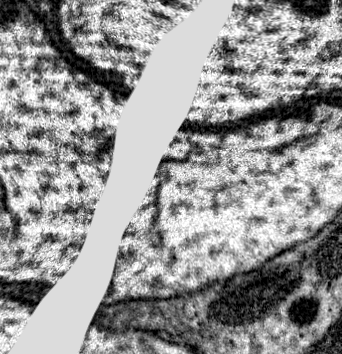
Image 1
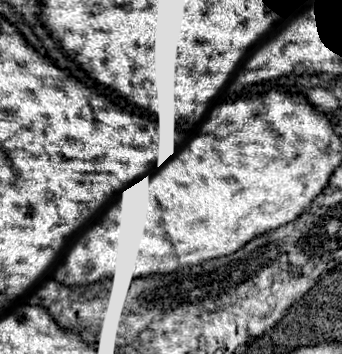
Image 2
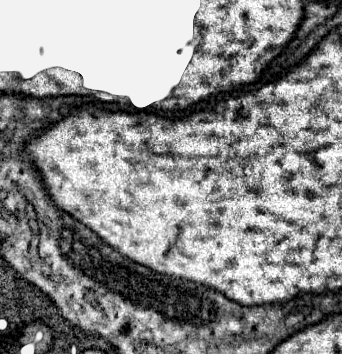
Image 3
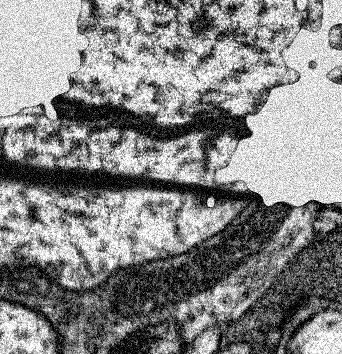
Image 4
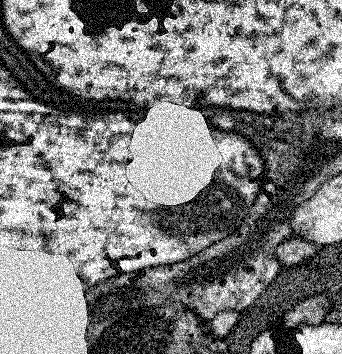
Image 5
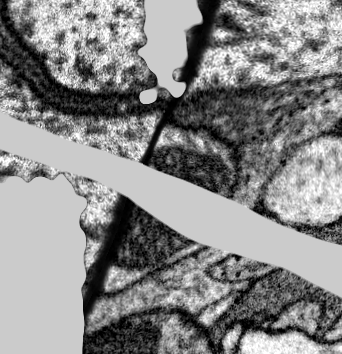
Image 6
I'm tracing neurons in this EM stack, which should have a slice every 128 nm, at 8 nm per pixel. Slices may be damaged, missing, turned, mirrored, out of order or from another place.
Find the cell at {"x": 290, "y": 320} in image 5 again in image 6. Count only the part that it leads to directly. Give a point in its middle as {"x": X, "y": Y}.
{"x": 306, "y": 316}

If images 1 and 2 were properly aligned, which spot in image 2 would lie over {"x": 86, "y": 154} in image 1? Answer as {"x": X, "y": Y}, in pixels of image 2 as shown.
{"x": 115, "y": 172}

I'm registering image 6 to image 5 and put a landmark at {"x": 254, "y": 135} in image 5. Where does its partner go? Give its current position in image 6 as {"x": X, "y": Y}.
{"x": 246, "y": 113}

